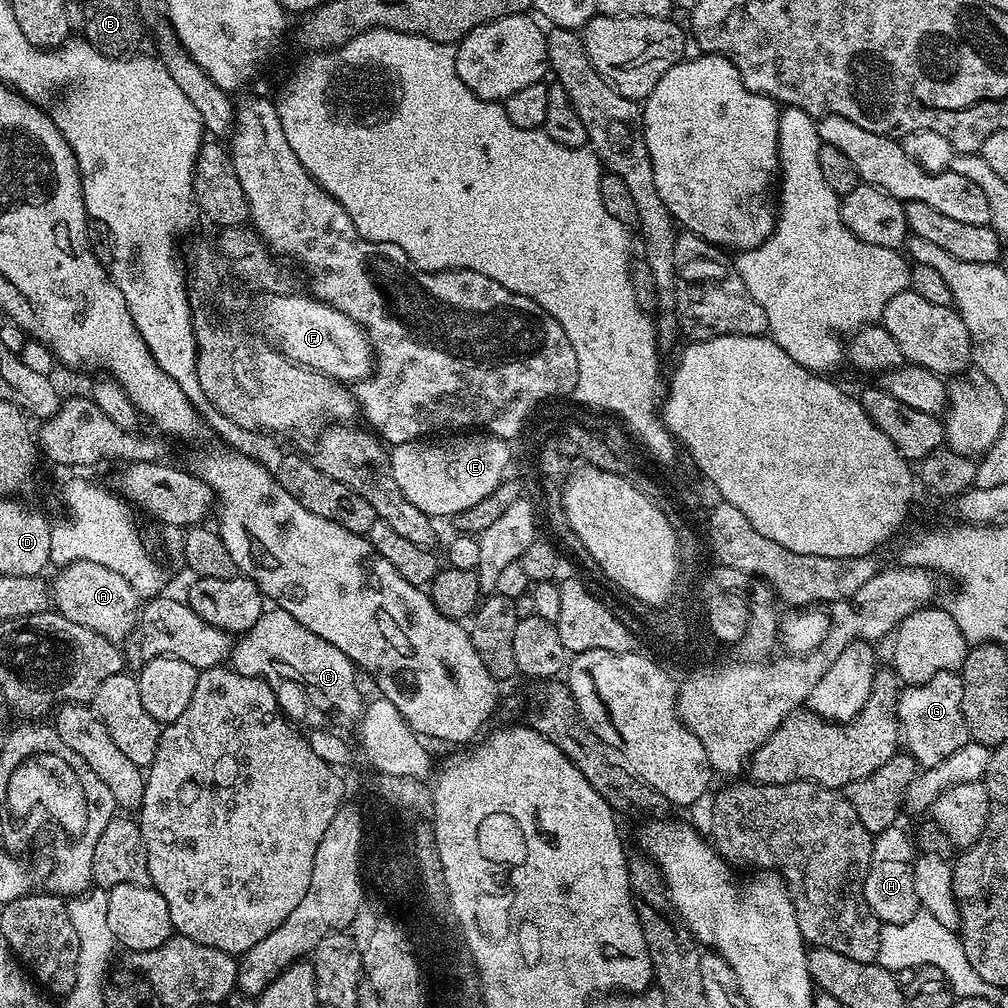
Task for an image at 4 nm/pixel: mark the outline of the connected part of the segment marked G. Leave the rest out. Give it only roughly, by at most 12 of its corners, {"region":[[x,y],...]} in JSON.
{"region":[[959,671],[907,685],[903,747],[921,769],[969,743]]}

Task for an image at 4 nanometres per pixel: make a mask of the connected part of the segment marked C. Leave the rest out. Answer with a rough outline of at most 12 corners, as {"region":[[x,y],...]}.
{"region":[[269,607],[230,667],[265,680],[289,721],[359,719],[352,660]]}

